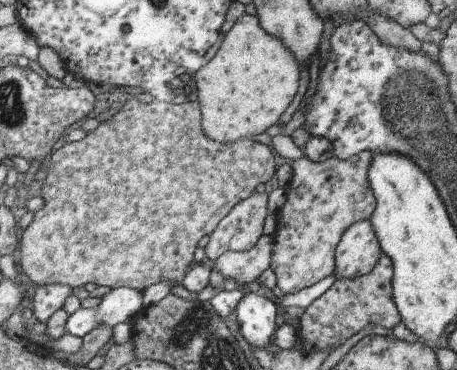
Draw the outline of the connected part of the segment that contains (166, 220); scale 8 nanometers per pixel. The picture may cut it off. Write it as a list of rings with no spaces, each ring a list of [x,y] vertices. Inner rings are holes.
[[[188,92],[180,100],[167,101],[166,99],[154,99],[149,104],[141,103],[137,98],[126,100],[121,110],[108,112],[99,117],[100,124],[87,135],[72,143],[58,148],[50,157],[50,167],[46,178],[40,184],[40,195],[45,199],[44,206],[33,217],[30,225],[22,233],[17,254],[17,265],[22,275],[31,280],[36,286],[44,284],[62,284],[76,289],[86,283],[108,285],[108,287],[128,286],[137,290],[143,290],[152,284],[165,281],[168,284],[182,285],[185,274],[194,264],[194,251],[202,237],[210,235],[217,225],[226,217],[230,210],[242,200],[256,193],[256,187],[260,183],[272,179],[277,171],[276,157],[272,150],[265,144],[251,139],[238,140],[233,144],[212,141],[201,126],[201,107]]]

